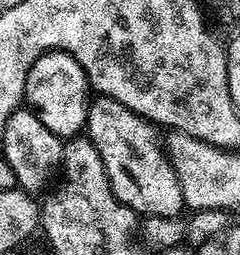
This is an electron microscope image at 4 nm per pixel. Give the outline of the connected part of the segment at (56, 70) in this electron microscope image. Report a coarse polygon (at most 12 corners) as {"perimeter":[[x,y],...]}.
{"perimeter":[[70,53],[31,67],[28,108],[56,137],[78,136],[91,86]]}

